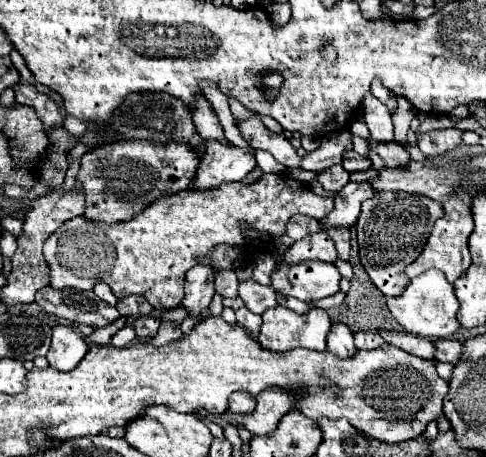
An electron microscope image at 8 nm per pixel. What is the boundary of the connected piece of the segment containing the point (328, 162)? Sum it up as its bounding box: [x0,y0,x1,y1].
[302,131,352,171]

